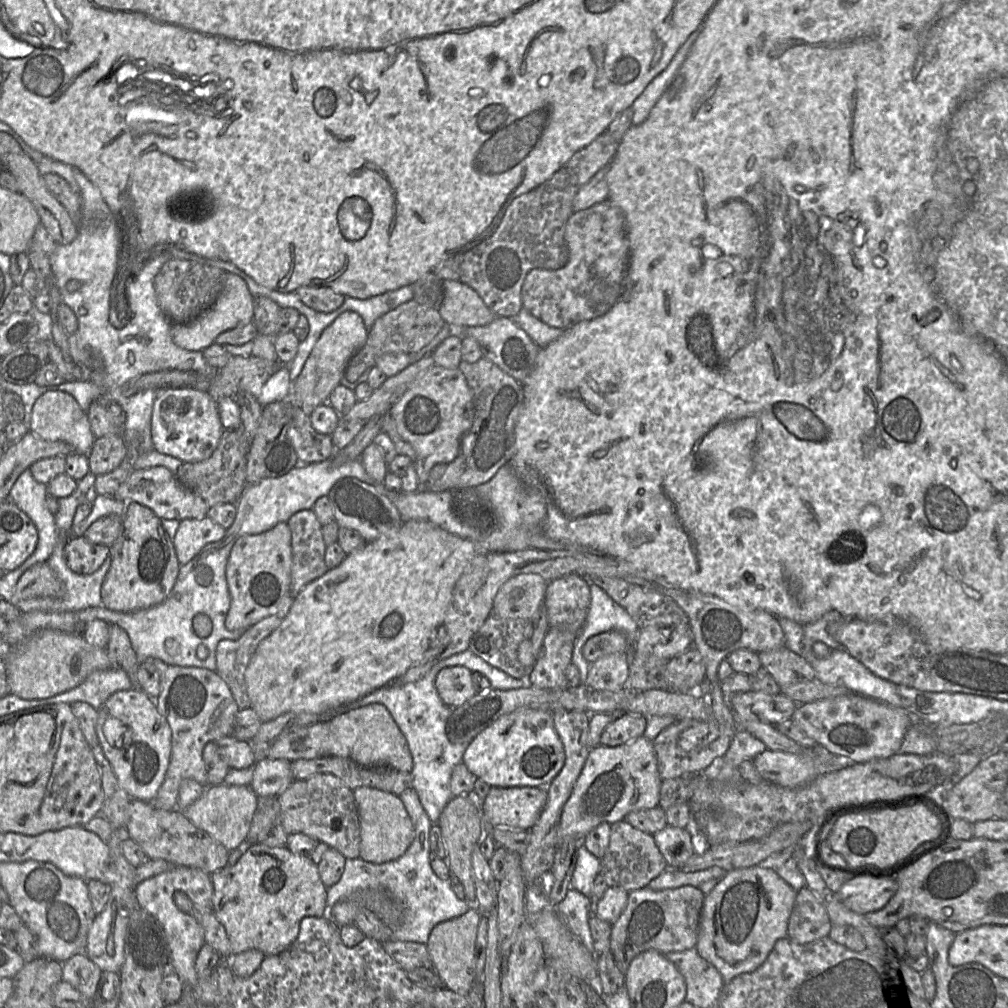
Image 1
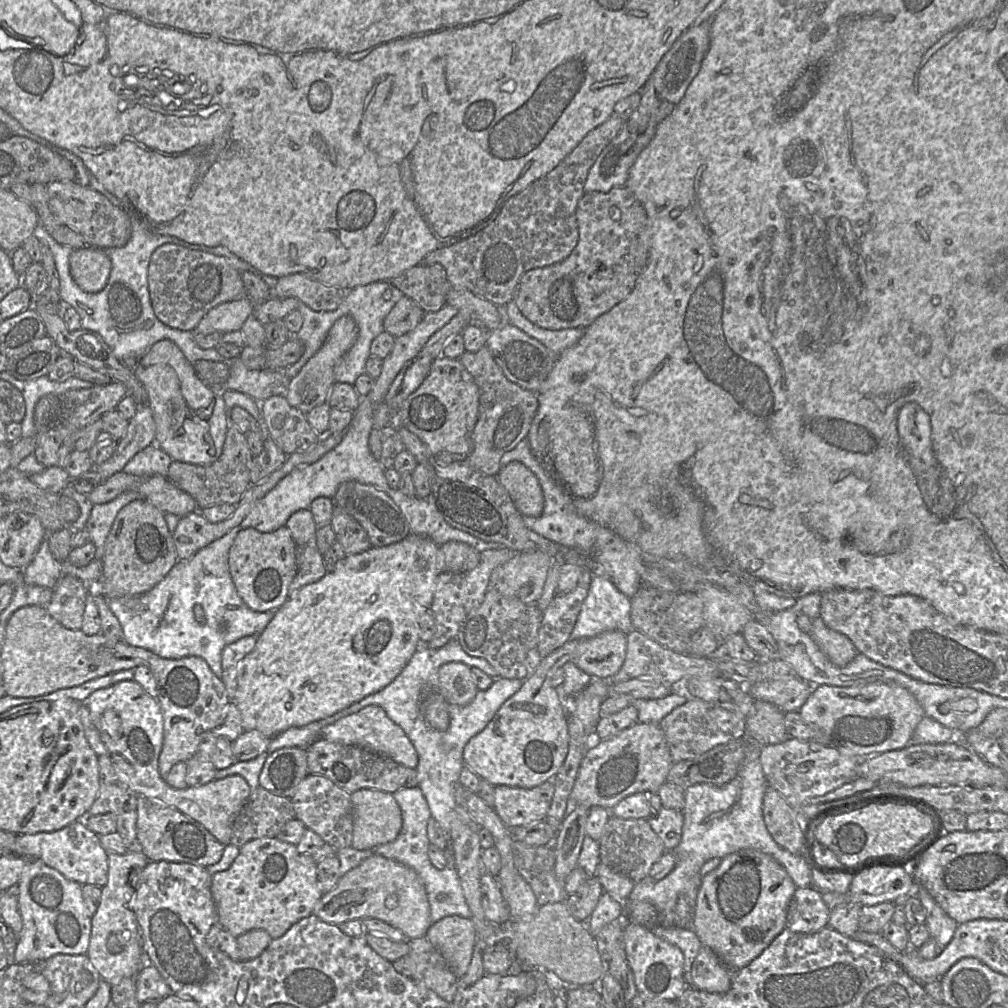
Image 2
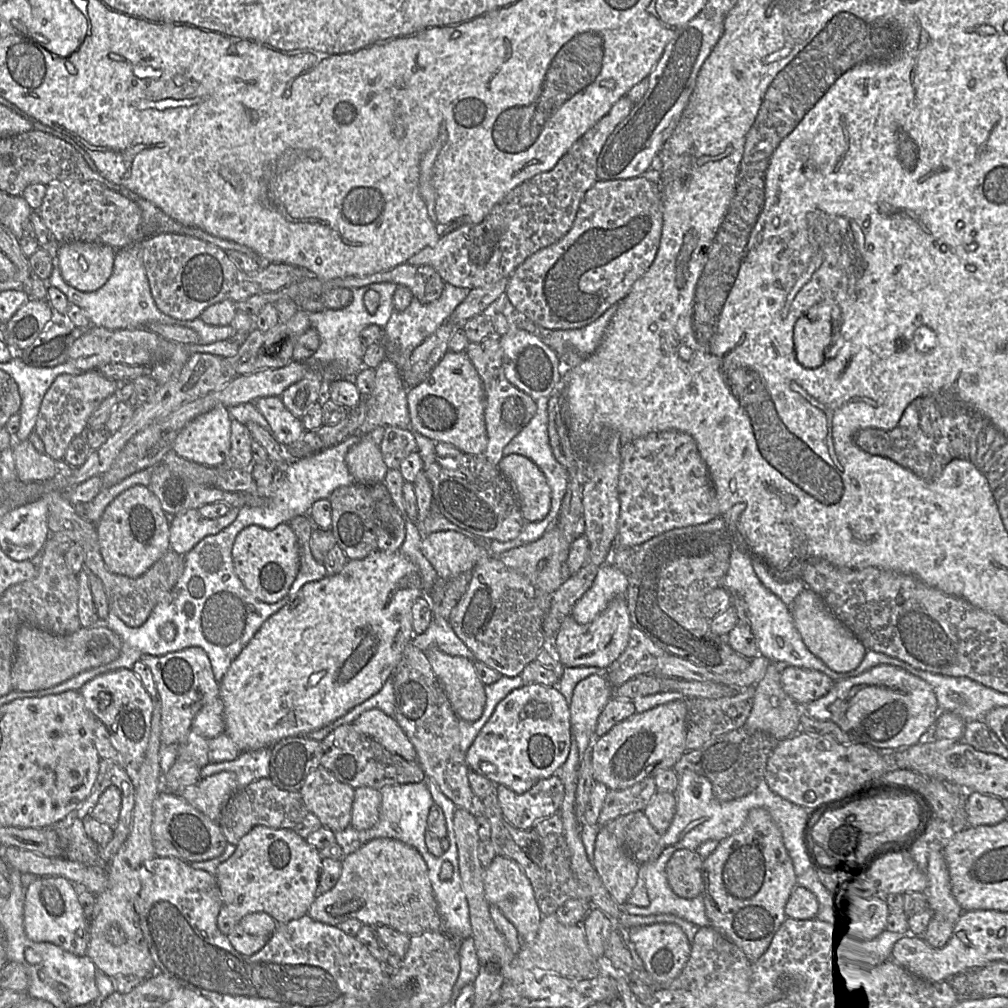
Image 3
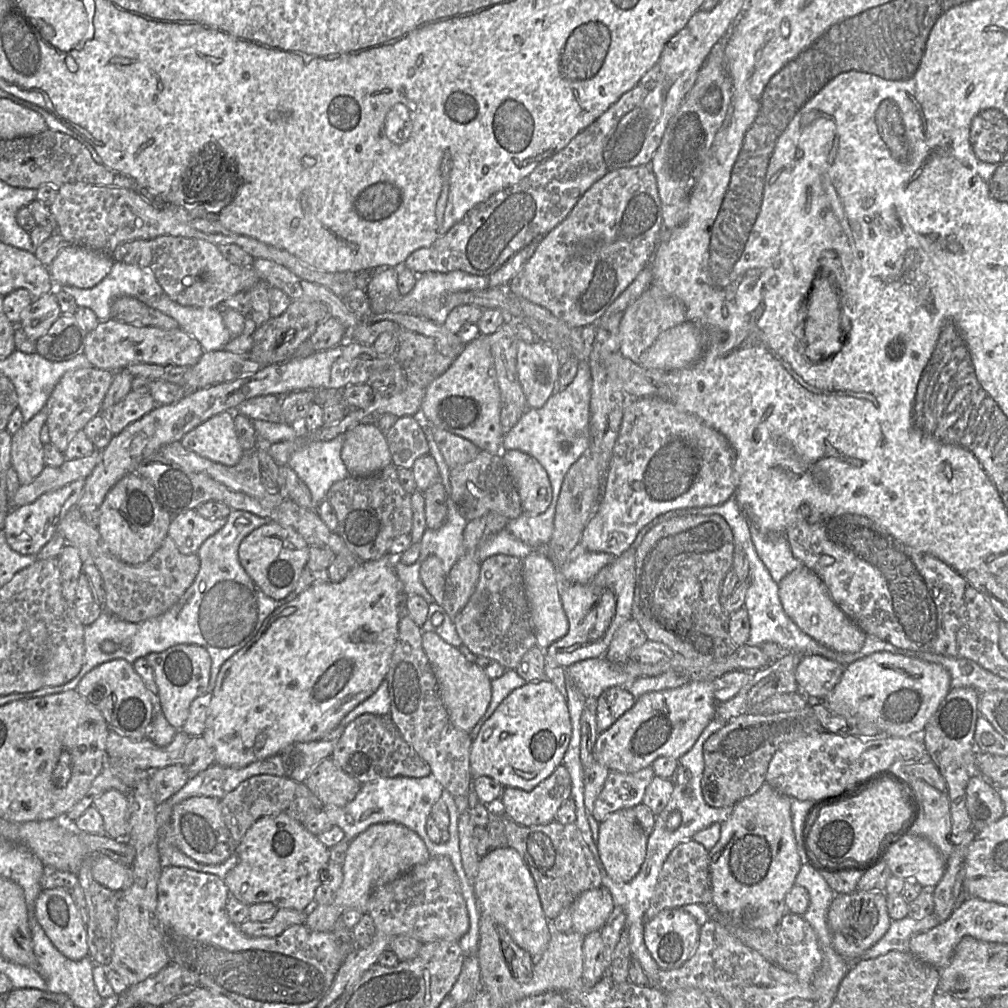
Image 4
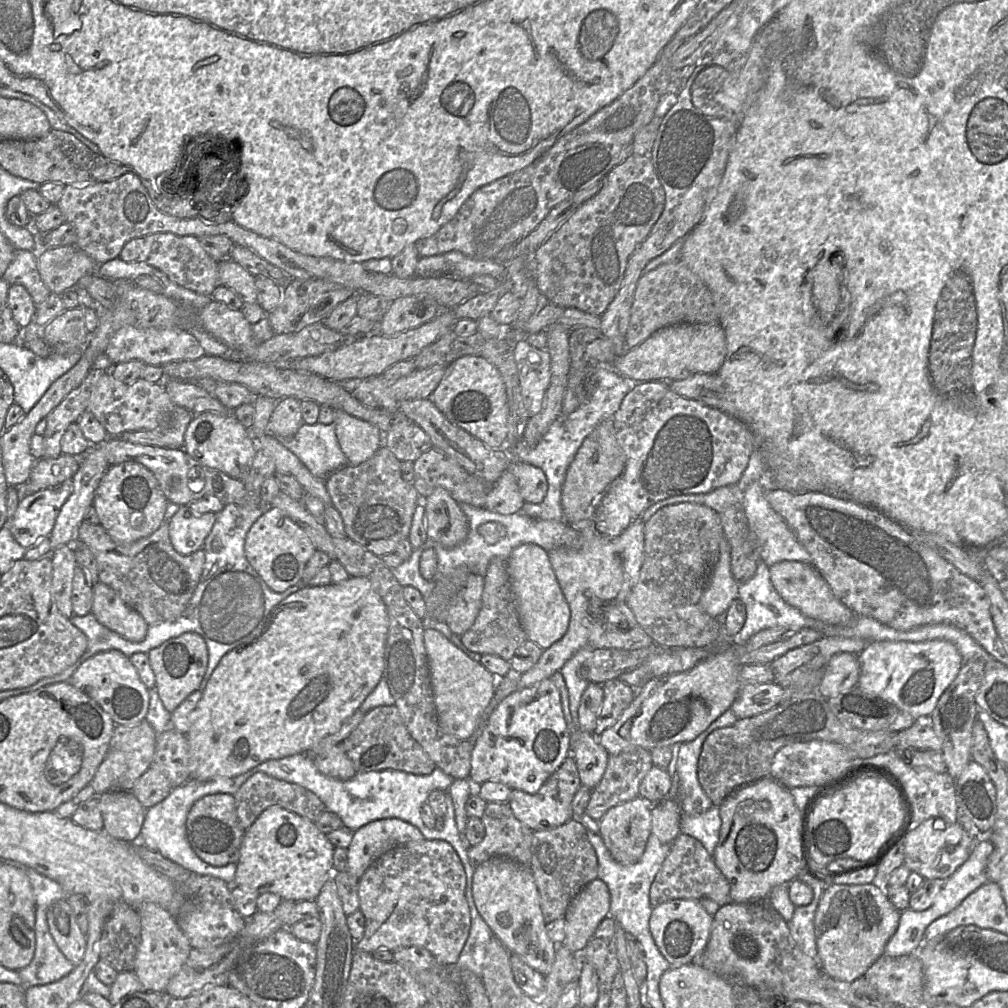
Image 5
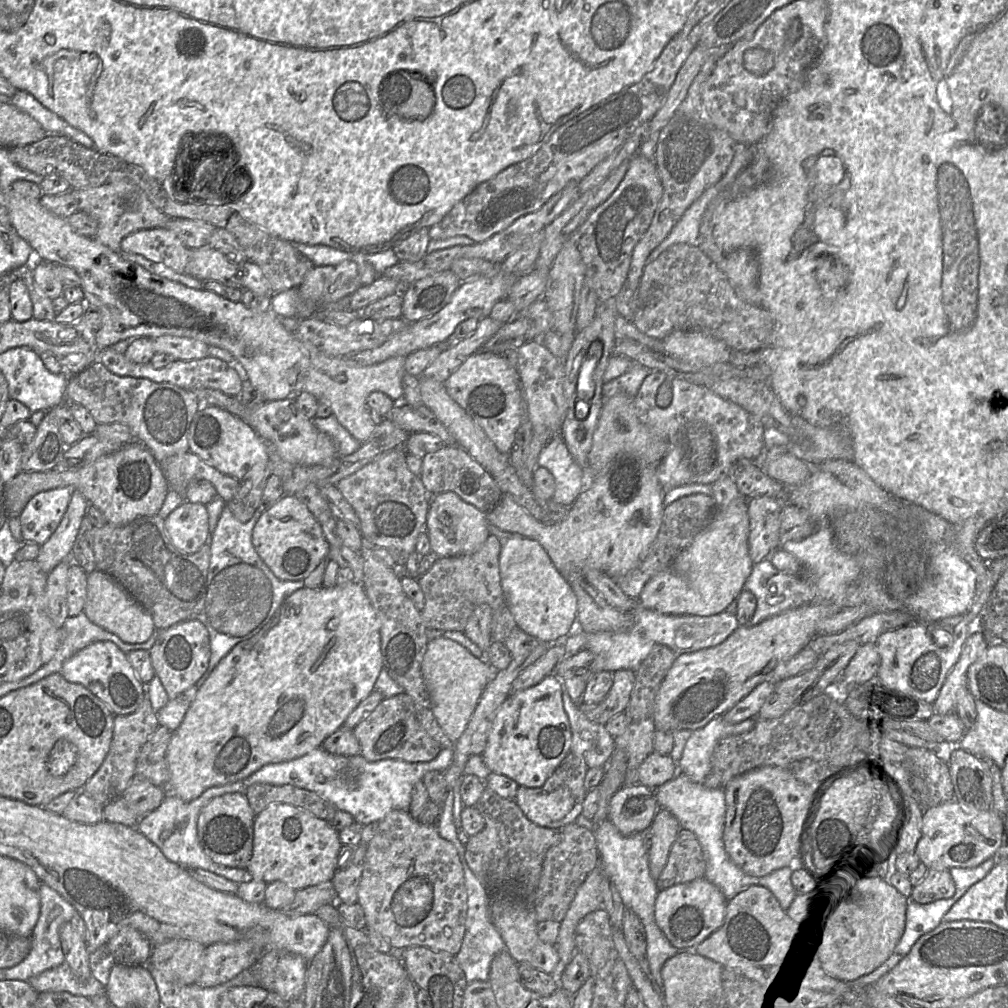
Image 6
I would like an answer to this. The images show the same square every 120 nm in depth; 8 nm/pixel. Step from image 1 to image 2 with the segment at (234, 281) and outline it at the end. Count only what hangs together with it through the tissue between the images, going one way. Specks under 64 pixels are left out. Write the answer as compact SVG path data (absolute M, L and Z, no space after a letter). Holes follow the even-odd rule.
M244 295L210 309L200 320L194 332L206 335L214 332L240 331L252 312L253 303L247 295Z

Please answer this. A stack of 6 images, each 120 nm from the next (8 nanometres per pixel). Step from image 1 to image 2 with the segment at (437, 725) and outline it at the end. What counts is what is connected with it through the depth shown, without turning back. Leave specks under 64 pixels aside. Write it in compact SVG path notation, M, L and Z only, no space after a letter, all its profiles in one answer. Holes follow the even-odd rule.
M457 637L451 639L440 648L430 648L427 642L420 639L417 649L399 675L382 690L364 697L359 702L324 719L311 722L302 727L292 727L271 738L267 753L283 747L304 747L319 738L321 730L342 717L354 714L366 706L377 705L384 709L387 716L399 725L413 744L418 763L415 768L417 773L417 787L419 787L427 801L431 817L441 826L446 840L443 850L446 864L455 865L455 857L451 846L451 812L457 805L454 798L454 788L458 783L461 770L464 767L463 750L467 742L492 720L502 704L514 695L523 685L525 680L498 678L498 673L484 658L467 654L461 647ZM448 662L462 662L470 667L477 667L494 679L491 686L485 690L478 690L474 699L467 705L449 704L450 726L446 731L438 731L427 724L421 710L420 702L423 693L428 689L438 689L438 670L441 665Z

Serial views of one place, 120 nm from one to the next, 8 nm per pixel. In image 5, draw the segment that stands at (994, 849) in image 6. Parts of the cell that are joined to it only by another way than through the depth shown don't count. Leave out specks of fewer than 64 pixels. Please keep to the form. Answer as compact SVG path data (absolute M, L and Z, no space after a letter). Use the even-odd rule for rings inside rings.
M937 817L929 818L910 830L903 839L903 844L904 865L911 872L920 874L924 880L946 880L969 858L976 844L976 837L966 832L958 822L948 824Z

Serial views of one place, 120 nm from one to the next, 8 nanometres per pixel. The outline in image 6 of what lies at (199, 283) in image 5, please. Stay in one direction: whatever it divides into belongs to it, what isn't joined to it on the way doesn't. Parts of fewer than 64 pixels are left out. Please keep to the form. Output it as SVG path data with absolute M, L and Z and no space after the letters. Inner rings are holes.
M150 228L134 231L121 241L121 250L140 254L163 263L177 273L186 274L191 250L172 231L166 228Z

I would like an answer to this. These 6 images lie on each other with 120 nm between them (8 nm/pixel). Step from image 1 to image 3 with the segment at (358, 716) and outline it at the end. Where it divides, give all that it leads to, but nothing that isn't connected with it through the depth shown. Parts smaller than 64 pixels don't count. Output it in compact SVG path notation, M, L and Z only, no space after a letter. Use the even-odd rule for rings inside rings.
M380 709L367 710L352 722L356 730L368 735L391 753L409 762L417 761L416 751L394 717Z

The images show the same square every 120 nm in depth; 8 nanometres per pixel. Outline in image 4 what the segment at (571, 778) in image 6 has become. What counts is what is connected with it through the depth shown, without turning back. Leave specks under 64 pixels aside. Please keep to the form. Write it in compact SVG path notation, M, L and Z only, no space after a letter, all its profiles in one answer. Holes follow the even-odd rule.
M560 764L531 791L504 787L500 796L503 812L521 826L547 824L554 820L562 804L570 798L571 777Z

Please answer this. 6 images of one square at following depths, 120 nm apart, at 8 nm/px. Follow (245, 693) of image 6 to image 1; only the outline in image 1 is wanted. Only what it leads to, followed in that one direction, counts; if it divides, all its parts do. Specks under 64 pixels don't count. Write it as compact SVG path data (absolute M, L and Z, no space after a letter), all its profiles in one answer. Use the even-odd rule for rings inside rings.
M412 519L403 522L395 531L365 542L346 554L338 566L328 569L294 595L290 610L281 624L259 643L244 674L250 708L255 711L262 723L274 720L285 713L331 714L346 709L345 707L365 695L394 682L411 667L417 665L429 649L430 634L437 626L443 624L455 583L477 553L478 548L472 541L454 535L433 522Z

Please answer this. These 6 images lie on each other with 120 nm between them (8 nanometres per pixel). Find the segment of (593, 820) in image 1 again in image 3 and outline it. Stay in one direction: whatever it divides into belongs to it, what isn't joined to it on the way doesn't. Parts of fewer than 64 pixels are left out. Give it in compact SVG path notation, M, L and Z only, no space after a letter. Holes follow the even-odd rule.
M686 699L668 702L642 713L635 713L619 722L605 735L598 737L592 747L592 769L595 782L603 783L610 790L628 788L661 769L673 768L686 750Z

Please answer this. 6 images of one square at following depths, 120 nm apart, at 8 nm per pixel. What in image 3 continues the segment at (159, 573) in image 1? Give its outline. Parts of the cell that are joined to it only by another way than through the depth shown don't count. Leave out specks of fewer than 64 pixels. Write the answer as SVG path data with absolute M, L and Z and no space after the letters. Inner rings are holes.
M133 486L118 495L95 525L99 549L109 571L136 578L169 549L169 523L160 502L146 486Z

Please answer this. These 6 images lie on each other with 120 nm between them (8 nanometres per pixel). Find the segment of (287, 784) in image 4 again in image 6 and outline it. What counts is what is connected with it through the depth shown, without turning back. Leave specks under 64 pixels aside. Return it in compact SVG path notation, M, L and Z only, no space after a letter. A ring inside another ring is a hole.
M256 783L247 788L245 797L255 815L271 803L284 803L301 808L327 822L332 820L338 811L333 803L319 797L315 792L293 785Z

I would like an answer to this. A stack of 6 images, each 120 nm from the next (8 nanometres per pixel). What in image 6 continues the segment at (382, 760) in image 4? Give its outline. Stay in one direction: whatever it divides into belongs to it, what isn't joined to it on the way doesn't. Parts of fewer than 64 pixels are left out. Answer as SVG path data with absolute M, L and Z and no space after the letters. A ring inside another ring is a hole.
M402 692L383 699L377 707L354 729L361 754L367 761L397 759L409 763L429 762L441 750L437 741L431 738L420 726L412 698Z

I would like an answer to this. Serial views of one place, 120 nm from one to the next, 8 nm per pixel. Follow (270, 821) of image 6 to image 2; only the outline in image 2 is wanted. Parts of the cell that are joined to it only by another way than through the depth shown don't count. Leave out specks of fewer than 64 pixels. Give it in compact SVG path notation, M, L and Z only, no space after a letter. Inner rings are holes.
M276 837L250 840L240 847L231 866L212 876L211 893L215 903L218 924L235 938L254 930L265 930L272 940L282 937L291 926L313 914L323 893L319 888L317 864L310 855L298 852L296 845Z

